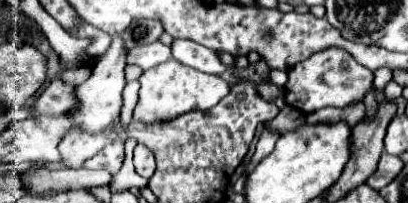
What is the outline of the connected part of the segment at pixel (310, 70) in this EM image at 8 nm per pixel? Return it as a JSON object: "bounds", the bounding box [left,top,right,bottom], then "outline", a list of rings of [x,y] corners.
{"bounds":[283,47,373,113],"outline":[[[327,47],[289,69],[289,81],[283,89],[287,89],[287,105],[301,113],[313,113],[323,107],[349,107],[351,103],[363,101],[363,97],[373,89],[373,71],[359,65],[345,49]]]}

